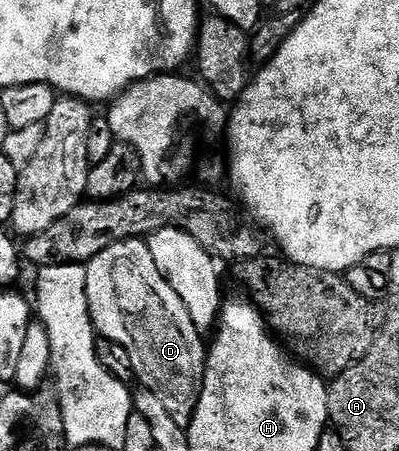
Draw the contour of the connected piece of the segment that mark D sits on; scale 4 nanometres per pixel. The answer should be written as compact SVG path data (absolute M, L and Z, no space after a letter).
M137 239L114 243L114 247L106 247L106 251L102 251L93 261L89 261L86 268L88 270L86 275L88 313L92 316L92 326L95 327L97 334L105 341L113 341L122 347L126 347L126 352L130 355L130 363L136 372L136 381L143 388L152 389L154 395L158 395L158 399L162 399L162 404L166 406L166 411L170 411L170 415L174 415L174 423L185 427L188 426L192 421L194 411L198 407L198 399L204 386L204 372L208 366L208 349L206 348L205 338L198 331L198 327L194 327L194 319L190 319L190 311L186 311L186 303L182 303L182 299L178 299L178 291L174 291L174 287L170 287L168 278L162 275L162 271L158 271L158 263L154 263L154 255L150 255L147 240Z

